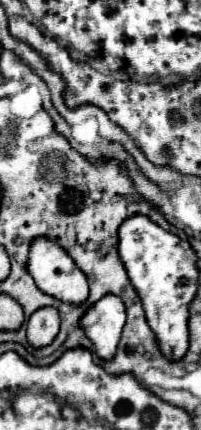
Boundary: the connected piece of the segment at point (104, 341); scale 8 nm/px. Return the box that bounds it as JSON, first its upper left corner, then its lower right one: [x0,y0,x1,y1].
[80,296,126,360]

